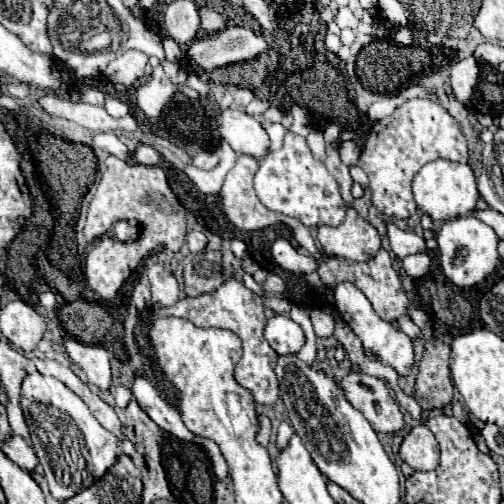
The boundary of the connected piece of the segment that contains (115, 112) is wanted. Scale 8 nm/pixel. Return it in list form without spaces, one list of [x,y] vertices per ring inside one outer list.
[[[112,96],[106,98],[104,108],[106,108],[106,112],[108,112],[110,116],[114,116],[114,118],[122,118],[122,116],[128,114],[128,106],[126,106],[124,102],[120,102],[118,98],[112,98]]]

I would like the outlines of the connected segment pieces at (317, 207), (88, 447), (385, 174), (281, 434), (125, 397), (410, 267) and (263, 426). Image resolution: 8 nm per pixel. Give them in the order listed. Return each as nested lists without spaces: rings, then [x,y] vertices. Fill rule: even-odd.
[[[288,132],[280,150],[270,152],[262,162],[254,178],[254,188],[264,206],[274,212],[292,216],[304,226],[338,226],[344,220],[346,204],[340,196],[340,186],[326,170],[324,162],[314,158],[306,138]]]
[[[32,372],[24,378],[20,390],[20,406],[34,436],[34,452],[46,454],[56,484],[50,486],[50,492],[58,500],[68,500],[80,490],[88,488],[98,480],[118,456],[118,440],[112,432],[100,426],[92,416],[88,406],[60,380]]]
[[[412,98],[408,102],[404,102],[400,108],[394,110],[392,116],[376,122],[370,128],[370,134],[364,142],[358,166],[368,174],[370,178],[370,192],[372,192],[372,204],[376,206],[378,212],[382,212],[384,216],[396,218],[396,220],[406,220],[416,212],[416,204],[412,204],[412,180],[418,174],[418,170],[432,162],[432,160],[450,160],[450,162],[468,162],[468,142],[462,134],[462,128],[458,124],[458,120],[454,116],[448,114],[446,108],[442,108],[440,104],[426,100],[426,98]]]
[[[282,422],[282,424],[278,426],[278,442],[276,442],[278,450],[280,450],[280,448],[284,448],[284,446],[288,444],[288,440],[290,440],[292,432],[294,432],[294,428],[292,428],[288,422]]]
[[[122,386],[114,388],[114,390],[112,390],[112,394],[114,394],[114,400],[120,408],[126,408],[126,406],[128,406],[128,402],[132,400],[130,390],[128,390],[128,388],[122,388]]]
[[[426,252],[412,254],[412,256],[406,256],[406,258],[402,260],[402,266],[404,266],[404,270],[406,270],[412,278],[420,278],[420,276],[424,276],[424,274],[428,272],[428,268],[430,268],[430,258],[428,258]]]
[[[260,416],[260,418],[258,418],[258,422],[260,422],[260,428],[258,428],[258,434],[256,434],[256,442],[258,442],[258,444],[262,444],[262,446],[268,446],[270,430],[272,430],[270,420],[268,420],[266,416]]]

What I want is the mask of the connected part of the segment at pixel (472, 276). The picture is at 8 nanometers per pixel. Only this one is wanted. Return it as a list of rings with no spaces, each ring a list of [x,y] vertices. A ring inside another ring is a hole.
[[[472,214],[448,220],[442,226],[442,230],[438,232],[436,240],[438,240],[440,264],[442,264],[444,276],[460,288],[472,288],[476,284],[482,284],[500,264],[500,256],[496,250],[496,246],[498,246],[496,232]]]

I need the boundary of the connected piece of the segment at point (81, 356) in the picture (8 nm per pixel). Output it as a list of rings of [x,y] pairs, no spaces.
[[[64,336],[64,348],[68,352],[68,356],[74,360],[74,364],[78,364],[86,376],[88,382],[108,390],[112,384],[112,376],[110,376],[110,354],[102,348],[102,346],[88,346],[78,342],[72,336]]]

